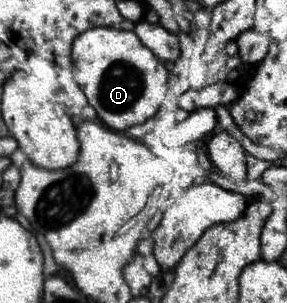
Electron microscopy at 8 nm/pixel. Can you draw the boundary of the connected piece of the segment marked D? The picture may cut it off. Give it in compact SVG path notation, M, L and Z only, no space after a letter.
M92 27L80 33L72 43L72 63L74 79L88 103L96 109L98 119L114 131L128 131L154 117L168 89L164 63L132 31Z

